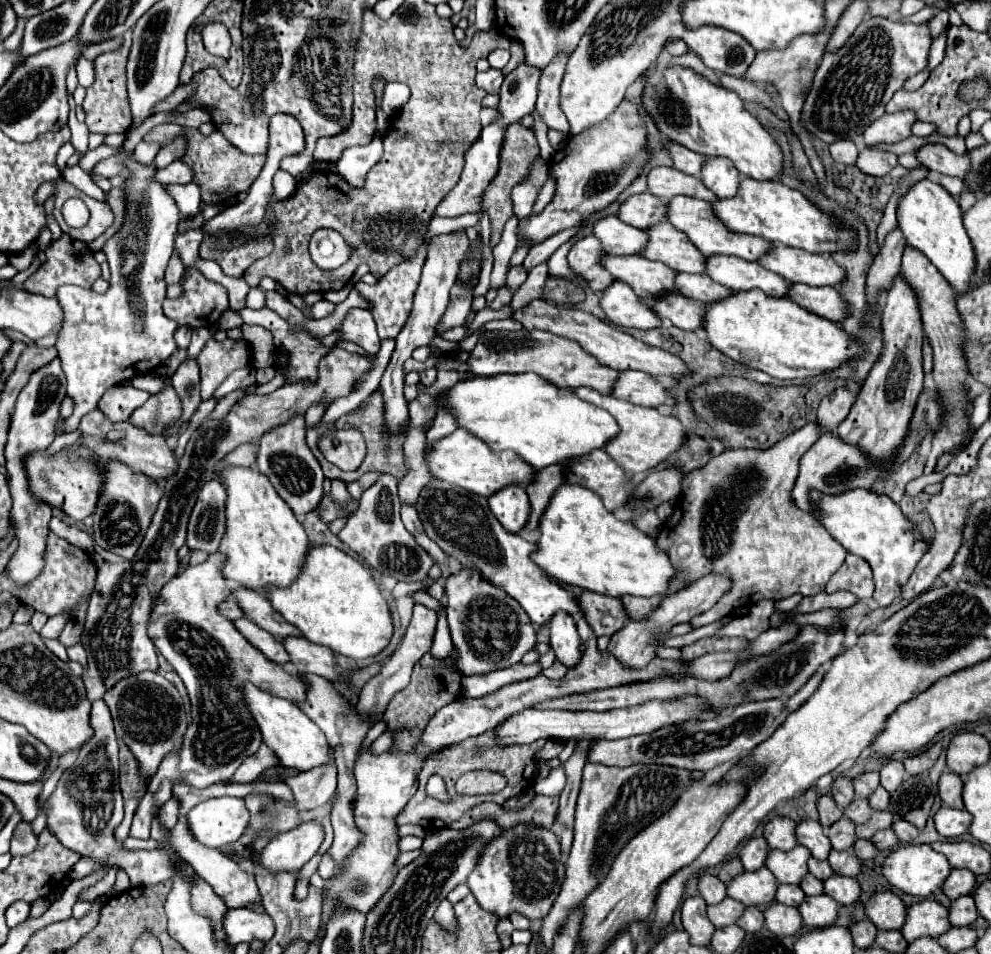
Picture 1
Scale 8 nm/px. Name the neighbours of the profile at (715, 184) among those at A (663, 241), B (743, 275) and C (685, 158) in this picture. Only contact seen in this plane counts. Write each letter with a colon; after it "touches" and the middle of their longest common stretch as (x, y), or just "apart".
A: apart
B: apart
C: touches (700, 165)

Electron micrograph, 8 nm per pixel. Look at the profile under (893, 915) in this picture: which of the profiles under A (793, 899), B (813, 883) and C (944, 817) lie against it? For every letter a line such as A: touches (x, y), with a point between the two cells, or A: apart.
A: apart
B: apart
C: apart

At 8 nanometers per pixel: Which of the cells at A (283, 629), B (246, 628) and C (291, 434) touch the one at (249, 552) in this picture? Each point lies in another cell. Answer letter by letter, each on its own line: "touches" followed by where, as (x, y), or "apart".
A: touches (247, 587)
B: apart
C: touches (276, 491)

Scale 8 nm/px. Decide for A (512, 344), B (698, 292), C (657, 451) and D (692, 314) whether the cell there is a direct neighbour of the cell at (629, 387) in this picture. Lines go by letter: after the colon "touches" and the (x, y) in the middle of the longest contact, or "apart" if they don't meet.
A: touches (614, 382)
B: apart
C: touches (633, 402)
D: apart

